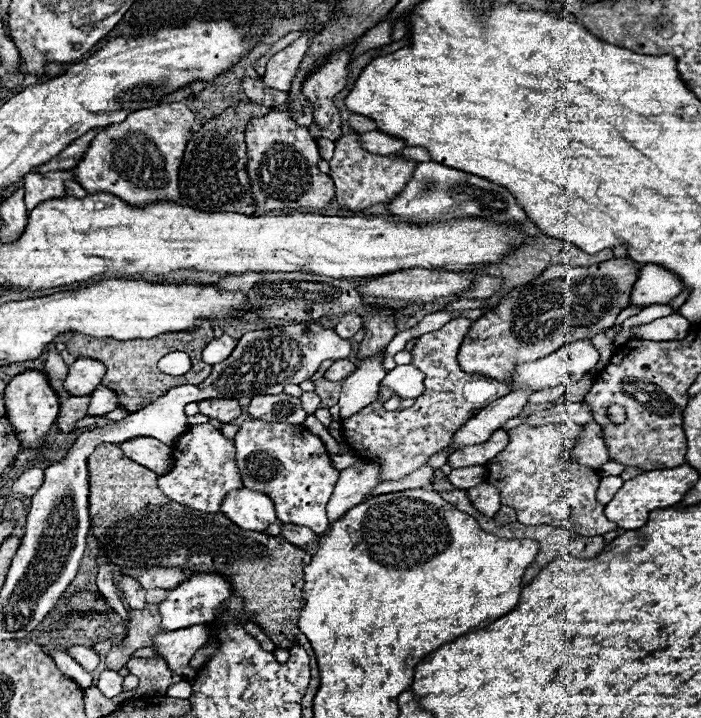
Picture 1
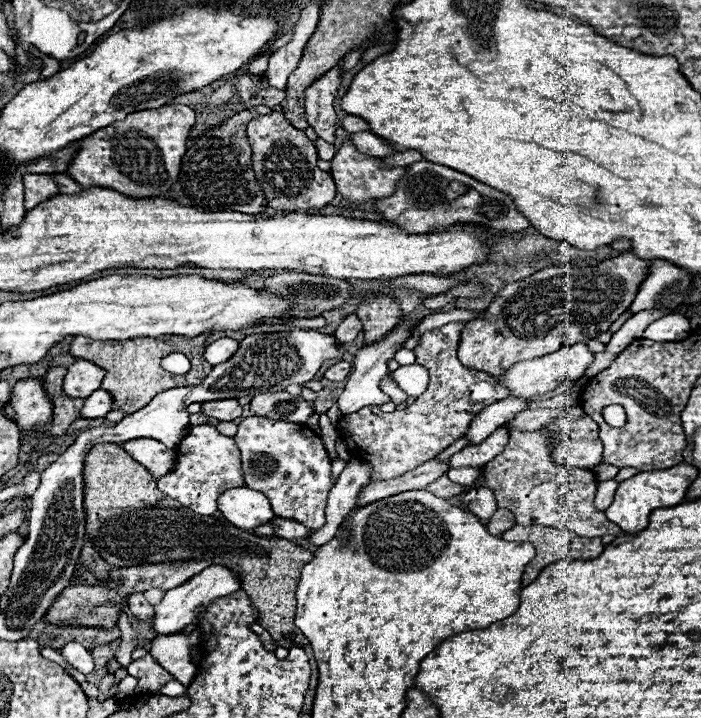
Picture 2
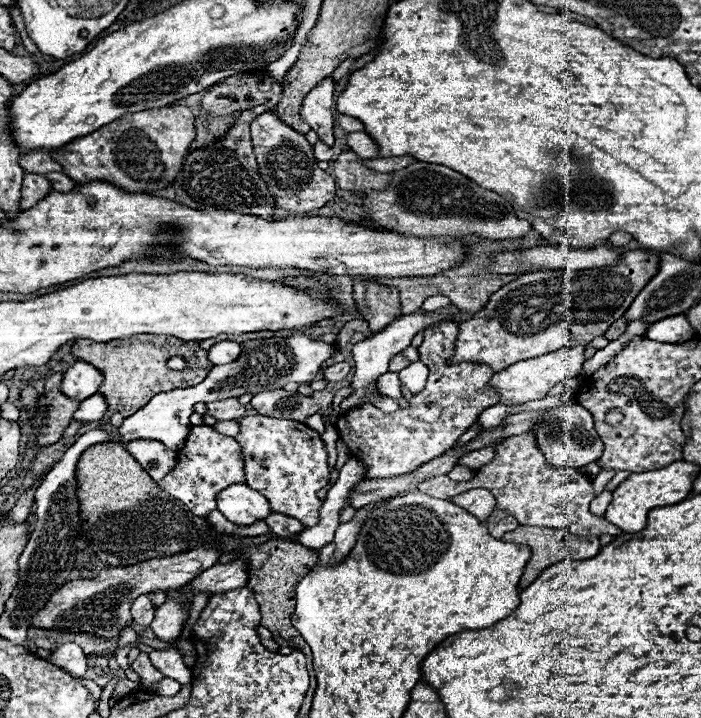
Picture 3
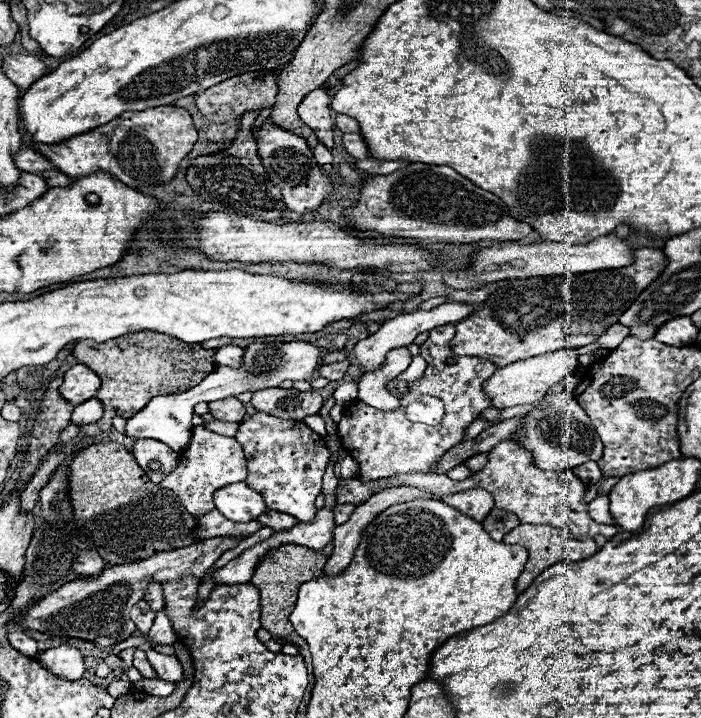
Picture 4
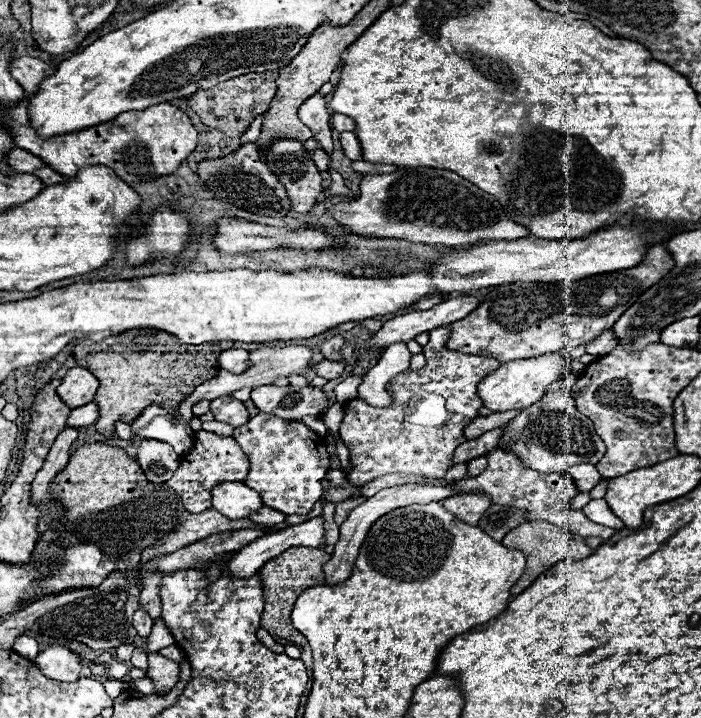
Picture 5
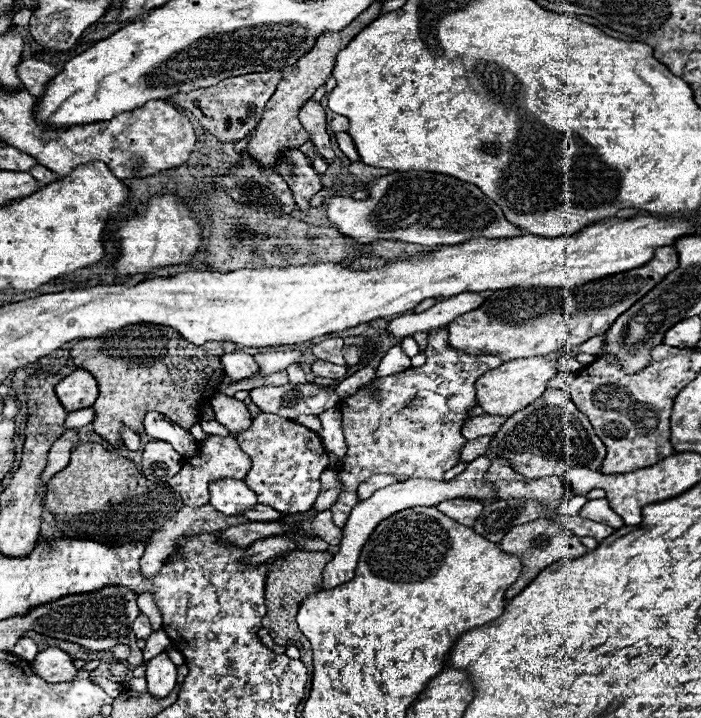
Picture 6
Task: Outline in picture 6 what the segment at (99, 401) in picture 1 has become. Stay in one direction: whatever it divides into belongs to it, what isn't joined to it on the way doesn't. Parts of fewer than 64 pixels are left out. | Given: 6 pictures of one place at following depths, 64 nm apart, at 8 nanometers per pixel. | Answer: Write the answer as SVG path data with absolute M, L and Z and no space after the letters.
M92 406L90 408L80 408L80 410L74 410L74 412L68 414L64 426L78 430L82 426L88 426L92 420L94 420L94 408Z

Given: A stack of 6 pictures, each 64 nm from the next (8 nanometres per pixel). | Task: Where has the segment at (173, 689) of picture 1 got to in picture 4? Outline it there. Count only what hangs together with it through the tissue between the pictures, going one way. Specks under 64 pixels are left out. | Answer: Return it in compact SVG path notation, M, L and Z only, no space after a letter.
M140 680L134 684L136 690L144 692L144 694L156 694L156 696L170 696L176 688L176 684L166 682L166 680Z

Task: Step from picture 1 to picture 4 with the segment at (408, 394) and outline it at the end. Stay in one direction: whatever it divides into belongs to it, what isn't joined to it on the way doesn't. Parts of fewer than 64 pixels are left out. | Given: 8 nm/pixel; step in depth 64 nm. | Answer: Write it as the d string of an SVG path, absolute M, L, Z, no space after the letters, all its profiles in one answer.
M414 356L412 358L412 364L398 376L398 380L404 380L404 382L418 382L422 376L424 376L424 370L426 370L426 362L422 356Z

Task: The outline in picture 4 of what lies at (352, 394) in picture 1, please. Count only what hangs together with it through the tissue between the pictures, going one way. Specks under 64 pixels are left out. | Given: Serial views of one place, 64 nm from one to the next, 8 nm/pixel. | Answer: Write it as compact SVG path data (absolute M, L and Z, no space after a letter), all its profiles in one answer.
M446 302L446 304L442 304L442 306L438 306L438 308L432 308L432 310L416 310L416 312L410 312L410 314L400 314L400 316L396 316L396 318L392 318L392 320L386 320L376 334L370 334L368 338L360 340L360 342L354 346L354 356L356 356L356 360L358 360L358 364L360 364L362 374L380 370L390 350L412 344L418 334L428 332L428 330L432 330L432 328L436 328L436 326L456 324L456 322L464 320L472 310L474 310L474 306L470 306L470 304Z

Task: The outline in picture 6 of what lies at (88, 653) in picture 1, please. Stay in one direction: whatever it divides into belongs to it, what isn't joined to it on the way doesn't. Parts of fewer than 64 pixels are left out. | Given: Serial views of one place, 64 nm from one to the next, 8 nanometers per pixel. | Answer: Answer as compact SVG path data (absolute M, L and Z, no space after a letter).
M46 648L38 652L32 662L32 670L48 682L72 682L78 674L72 656L60 648Z

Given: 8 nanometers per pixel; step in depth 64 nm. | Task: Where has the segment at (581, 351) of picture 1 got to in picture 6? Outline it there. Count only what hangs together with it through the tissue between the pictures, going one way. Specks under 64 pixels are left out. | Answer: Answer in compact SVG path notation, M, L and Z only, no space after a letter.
M542 356L504 362L502 366L494 368L492 372L488 372L488 374L480 376L480 380L476 380L478 404L490 416L512 416L514 412L518 412L518 410L526 408L528 404L532 404L534 400L538 400L540 394L546 390L548 380L552 376L556 376L558 372L560 372L558 360L548 360Z

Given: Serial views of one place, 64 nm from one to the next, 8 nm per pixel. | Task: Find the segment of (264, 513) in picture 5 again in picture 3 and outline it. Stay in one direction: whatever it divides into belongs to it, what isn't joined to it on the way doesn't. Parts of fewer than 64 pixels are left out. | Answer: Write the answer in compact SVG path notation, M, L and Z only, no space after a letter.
M272 512L272 516L268 516L266 524L270 526L270 532L278 538L290 538L300 534L304 530L304 526L298 520L288 520L288 516L280 516L276 512Z

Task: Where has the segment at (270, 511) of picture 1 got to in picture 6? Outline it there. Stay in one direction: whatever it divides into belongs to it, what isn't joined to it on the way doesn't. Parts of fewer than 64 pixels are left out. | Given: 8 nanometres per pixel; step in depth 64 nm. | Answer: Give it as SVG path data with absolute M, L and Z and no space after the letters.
M216 480L210 488L210 504L224 516L240 516L258 504L252 492L240 480Z

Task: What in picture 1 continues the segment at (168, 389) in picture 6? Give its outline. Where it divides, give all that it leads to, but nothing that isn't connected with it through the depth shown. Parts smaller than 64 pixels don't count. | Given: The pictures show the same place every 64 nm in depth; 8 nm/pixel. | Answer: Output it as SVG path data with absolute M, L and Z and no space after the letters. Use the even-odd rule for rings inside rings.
M204 324L190 332L164 332L150 340L126 340L126 342L120 342L114 338L92 338L92 336L84 336L84 334L74 334L66 342L66 350L76 358L86 356L86 358L96 358L96 360L104 362L108 370L106 370L101 384L116 390L118 402L124 410L136 412L136 410L152 404L152 400L158 400L158 396L164 396L164 392L168 392L168 388L174 388L176 384L200 384L202 380L206 380L208 374L212 372L212 366L208 366L200 360L200 352L204 350L204 344L208 344L212 338L214 338L214 334L212 334L210 324ZM174 350L182 350L192 358L192 370L184 376L166 376L156 368L158 360Z

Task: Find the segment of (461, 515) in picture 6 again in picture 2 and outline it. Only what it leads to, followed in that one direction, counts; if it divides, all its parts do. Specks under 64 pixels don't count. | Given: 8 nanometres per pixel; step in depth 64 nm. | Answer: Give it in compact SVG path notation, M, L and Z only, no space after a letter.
M470 488L468 492L460 494L462 502L468 506L472 514L476 514L480 520L490 520L490 516L498 510L494 492L490 488Z

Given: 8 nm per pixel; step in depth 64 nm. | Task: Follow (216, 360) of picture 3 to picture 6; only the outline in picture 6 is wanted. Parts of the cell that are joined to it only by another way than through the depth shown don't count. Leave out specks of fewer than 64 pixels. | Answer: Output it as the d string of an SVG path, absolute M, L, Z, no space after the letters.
M234 350L230 354L222 356L222 366L226 376L232 376L232 380L240 380L240 378L248 378L254 374L256 370L256 362L250 354L242 352L242 350Z

